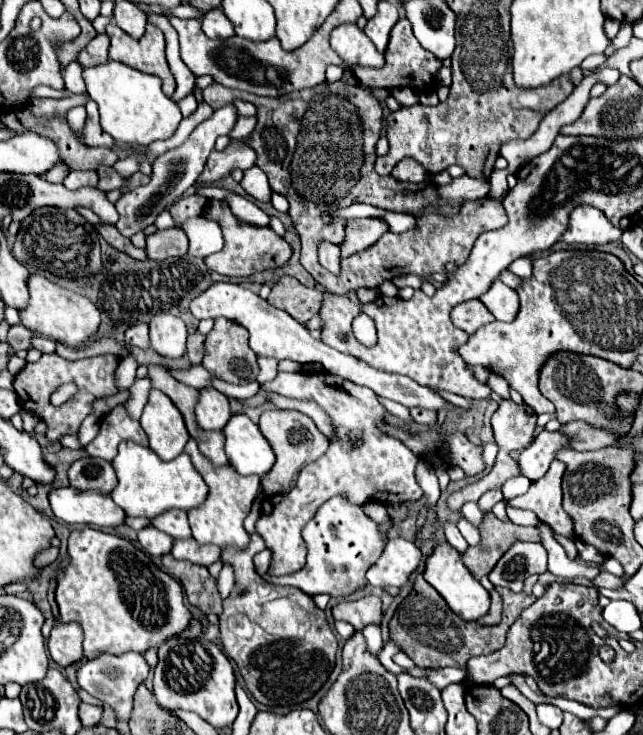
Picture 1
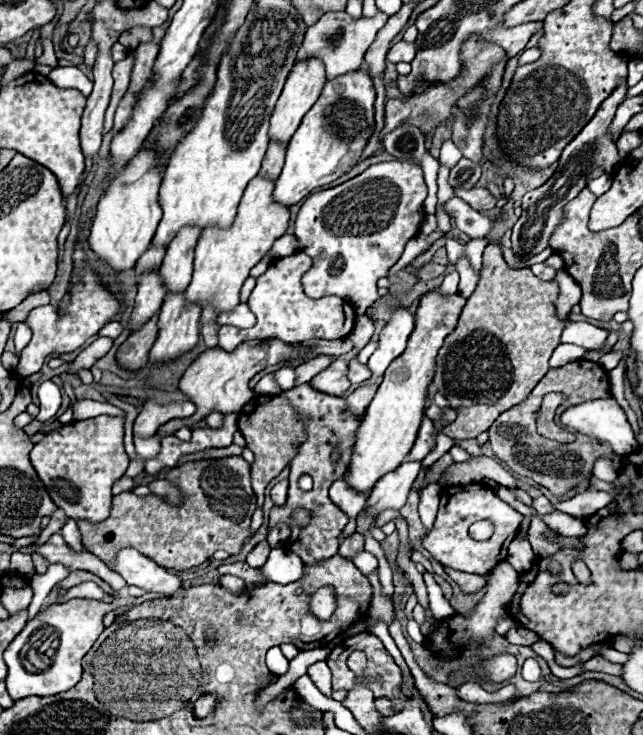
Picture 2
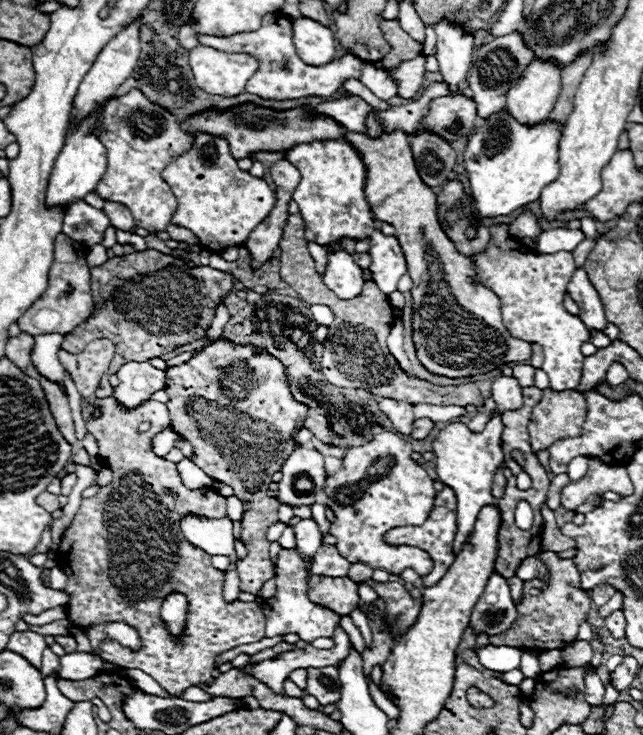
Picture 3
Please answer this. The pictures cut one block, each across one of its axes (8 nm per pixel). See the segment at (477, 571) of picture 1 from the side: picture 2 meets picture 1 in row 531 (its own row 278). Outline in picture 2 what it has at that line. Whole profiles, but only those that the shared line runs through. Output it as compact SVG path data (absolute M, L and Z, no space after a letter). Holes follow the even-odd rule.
M500 244L486 246L478 286L474 294L468 298L458 318L456 330L450 336L446 336L436 356L436 372L434 372L432 384L438 388L440 394L446 396L446 400L450 402L450 408L458 412L456 420L442 430L446 436L458 438L458 440L476 438L478 434L486 432L504 410L524 402L530 396L530 390L540 382L540 378L550 368L548 360L554 348L560 344L562 330L568 322L568 318L558 320L554 316L556 314L554 296L558 296L558 286L554 280L538 280L530 268L510 270L502 258Z

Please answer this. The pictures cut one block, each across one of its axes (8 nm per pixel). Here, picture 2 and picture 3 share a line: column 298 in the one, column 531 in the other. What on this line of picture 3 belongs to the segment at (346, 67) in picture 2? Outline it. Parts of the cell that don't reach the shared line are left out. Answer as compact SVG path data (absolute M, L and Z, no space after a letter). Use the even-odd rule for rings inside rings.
M510 32L506 36L498 36L488 44L482 44L472 54L472 66L468 70L468 86L472 88L472 98L478 102L478 116L488 118L492 112L498 112L506 106L506 92L512 82L516 82L526 66L534 60L534 52L524 44L520 32Z

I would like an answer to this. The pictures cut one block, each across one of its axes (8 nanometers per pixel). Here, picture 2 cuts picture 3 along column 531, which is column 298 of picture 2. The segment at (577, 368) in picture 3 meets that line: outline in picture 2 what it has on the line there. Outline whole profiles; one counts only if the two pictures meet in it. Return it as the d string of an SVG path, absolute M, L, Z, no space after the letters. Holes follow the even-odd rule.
M304 252L278 258L274 264L270 264L266 274L262 274L256 280L256 288L248 298L248 306L256 316L256 326L254 328L222 326L218 332L220 336L218 346L232 352L244 340L254 340L254 338L278 338L284 342L304 342L312 338L338 340L348 336L348 332L354 326L354 306L338 296L328 296L318 300L308 298L304 294L300 280L310 270L310 266L312 266L312 258Z

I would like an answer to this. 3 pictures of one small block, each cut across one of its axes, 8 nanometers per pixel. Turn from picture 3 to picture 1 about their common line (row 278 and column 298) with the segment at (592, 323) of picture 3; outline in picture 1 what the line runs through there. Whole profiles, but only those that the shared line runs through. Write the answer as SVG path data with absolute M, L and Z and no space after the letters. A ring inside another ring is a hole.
M334 496L330 502L322 504L318 514L304 526L302 538L308 548L306 566L290 576L274 577L264 574L264 580L282 586L294 586L308 596L328 594L334 598L346 598L366 584L366 570L384 550L384 540L380 536L378 524L364 514L362 506L350 506L350 502L346 502L342 496Z

